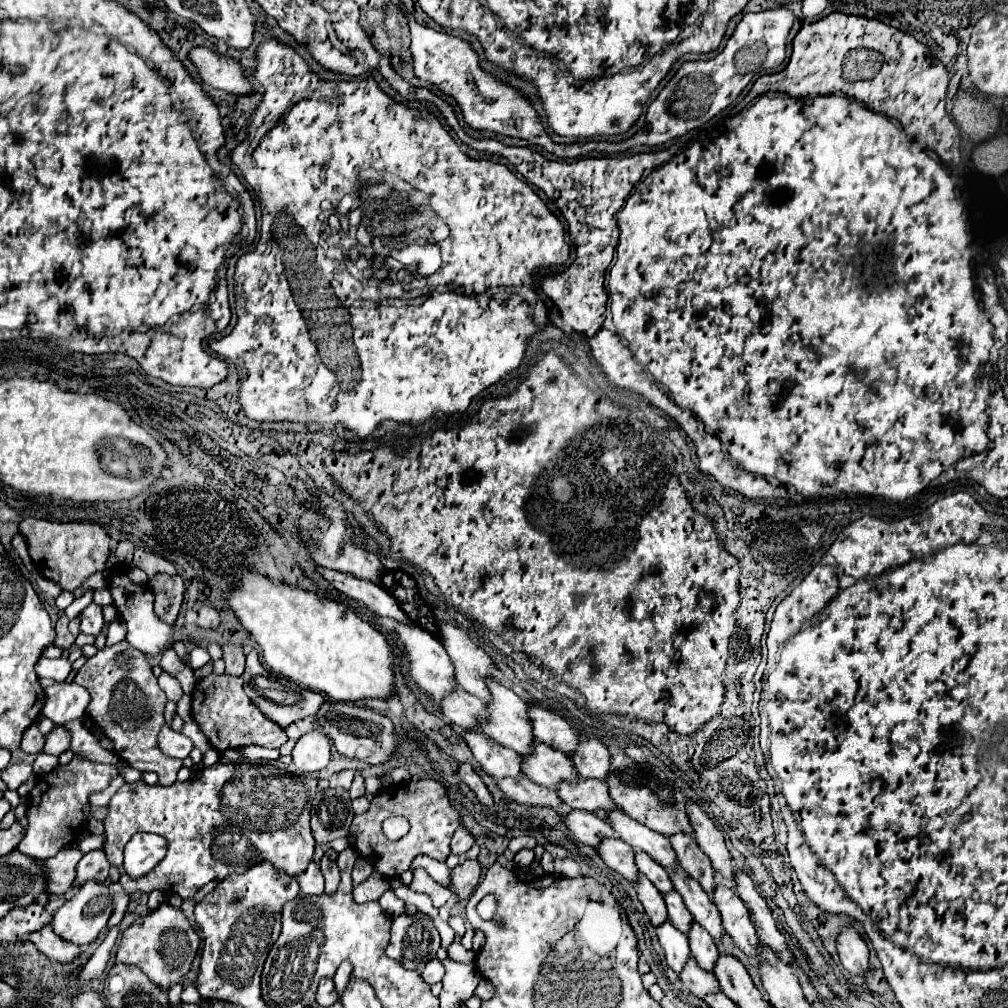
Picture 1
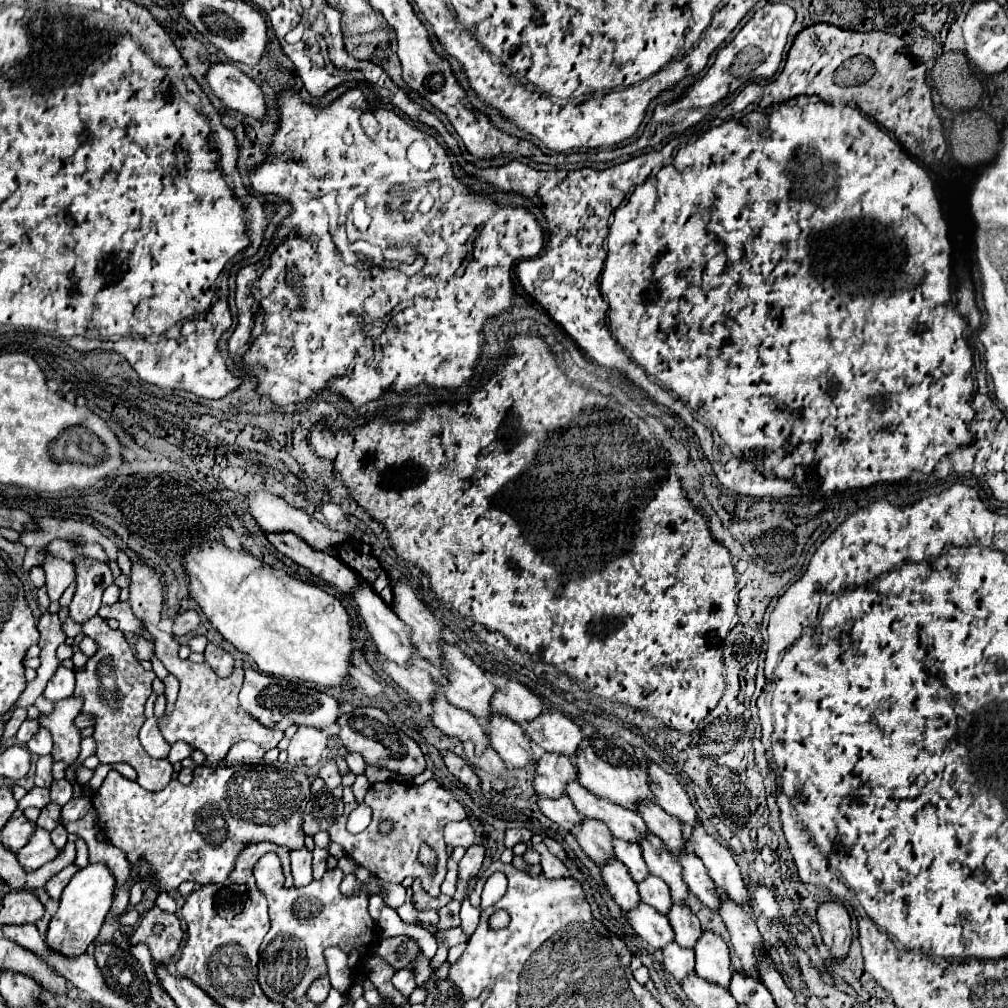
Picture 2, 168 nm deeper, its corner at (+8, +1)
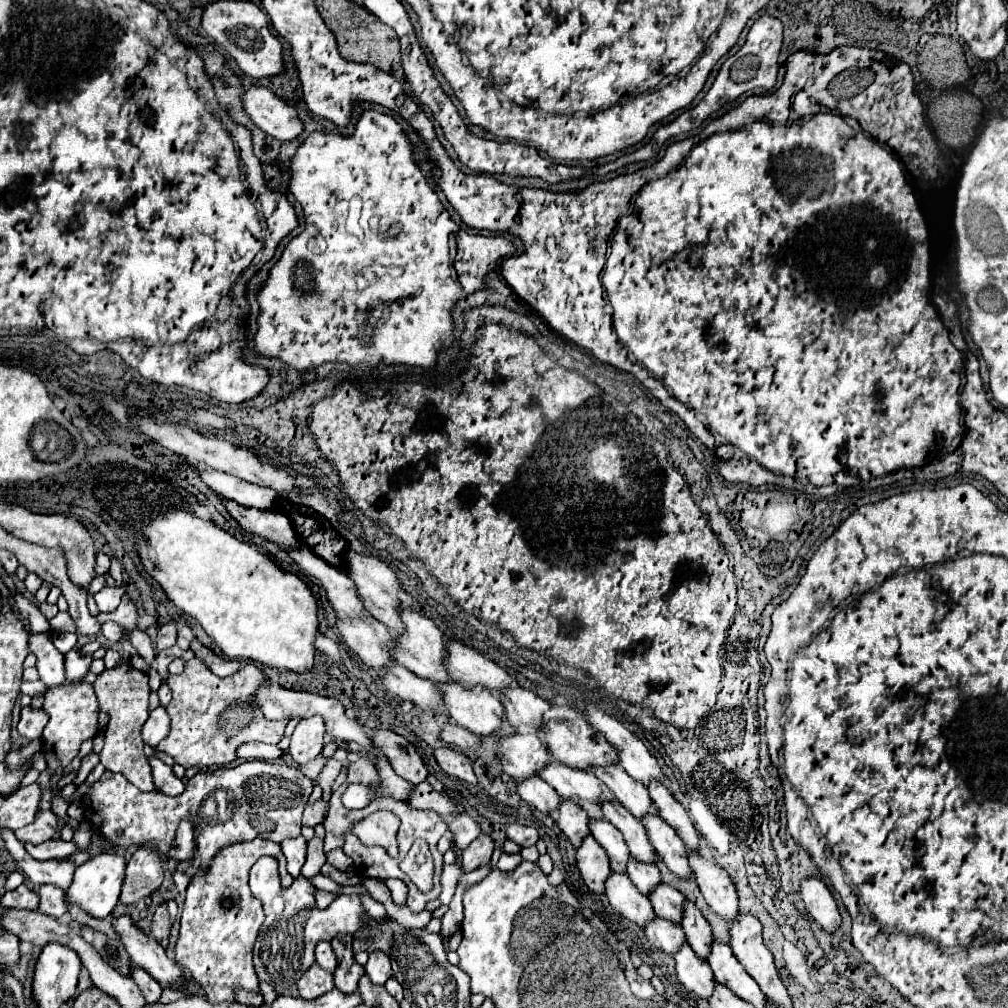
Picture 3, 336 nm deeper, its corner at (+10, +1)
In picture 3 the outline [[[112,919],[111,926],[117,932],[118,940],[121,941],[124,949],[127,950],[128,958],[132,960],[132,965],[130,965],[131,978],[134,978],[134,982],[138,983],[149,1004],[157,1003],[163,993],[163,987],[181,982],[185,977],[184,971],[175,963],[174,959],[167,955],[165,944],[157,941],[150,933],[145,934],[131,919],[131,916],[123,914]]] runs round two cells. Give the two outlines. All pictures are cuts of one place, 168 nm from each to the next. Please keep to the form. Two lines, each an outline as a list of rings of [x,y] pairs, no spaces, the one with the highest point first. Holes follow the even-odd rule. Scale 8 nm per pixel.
[[[127,914],[112,919],[111,926],[132,963],[144,968],[162,987],[175,985],[184,979],[184,971],[167,955],[163,942],[157,941],[150,933],[145,934]]]
[[[135,963],[130,965],[130,976],[134,978],[134,982],[138,983],[147,1002],[149,1004],[157,1003],[163,993],[161,984],[159,984],[155,978],[152,978],[144,968],[135,965]]]

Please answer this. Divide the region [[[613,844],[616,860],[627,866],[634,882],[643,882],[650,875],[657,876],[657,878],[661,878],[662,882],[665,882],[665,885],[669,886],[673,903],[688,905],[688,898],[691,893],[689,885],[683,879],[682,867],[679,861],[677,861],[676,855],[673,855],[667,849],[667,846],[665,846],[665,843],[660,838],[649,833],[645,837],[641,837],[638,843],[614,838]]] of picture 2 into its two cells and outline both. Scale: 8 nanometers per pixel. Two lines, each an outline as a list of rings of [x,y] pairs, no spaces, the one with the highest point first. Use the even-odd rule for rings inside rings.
[[[651,833],[641,837],[638,844],[650,875],[661,878],[662,882],[669,886],[672,902],[678,905],[688,905],[691,893],[689,885],[683,879],[682,867],[677,861],[676,855],[667,849],[660,838]]]
[[[614,838],[615,857],[629,869],[634,882],[643,882],[650,876],[647,864],[643,859],[642,850],[638,843],[627,842]]]

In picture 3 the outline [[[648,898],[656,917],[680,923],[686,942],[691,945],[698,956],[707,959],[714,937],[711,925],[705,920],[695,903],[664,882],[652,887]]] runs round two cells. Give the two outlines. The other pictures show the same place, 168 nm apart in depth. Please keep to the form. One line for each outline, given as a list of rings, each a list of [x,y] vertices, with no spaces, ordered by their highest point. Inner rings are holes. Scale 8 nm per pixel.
[[[660,882],[657,886],[652,887],[648,898],[656,917],[680,923],[683,915],[683,903],[686,899],[683,893],[681,894],[679,890],[669,884]]]
[[[685,899],[685,903],[683,903],[680,924],[684,930],[686,942],[691,945],[698,956],[707,959],[711,942],[714,940],[711,925],[690,899]]]

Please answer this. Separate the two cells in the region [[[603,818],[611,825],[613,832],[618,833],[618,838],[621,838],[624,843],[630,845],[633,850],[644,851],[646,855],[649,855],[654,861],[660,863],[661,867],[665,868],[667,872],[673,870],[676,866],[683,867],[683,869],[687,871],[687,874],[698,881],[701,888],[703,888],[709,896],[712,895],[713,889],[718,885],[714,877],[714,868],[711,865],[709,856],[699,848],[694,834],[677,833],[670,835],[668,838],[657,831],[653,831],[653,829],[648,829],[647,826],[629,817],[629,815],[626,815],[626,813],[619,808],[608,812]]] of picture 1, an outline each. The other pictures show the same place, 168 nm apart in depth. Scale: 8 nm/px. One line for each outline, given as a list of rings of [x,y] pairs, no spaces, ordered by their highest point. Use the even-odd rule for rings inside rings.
[[[619,808],[608,812],[603,818],[611,825],[613,832],[618,833],[618,838],[630,845],[633,850],[644,851],[667,872],[678,866],[675,850],[667,836],[648,829]]]
[[[673,834],[670,835],[669,841],[675,850],[678,866],[683,867],[687,874],[694,877],[701,888],[711,896],[713,889],[718,885],[714,877],[714,868],[709,856],[699,848],[694,834]]]

